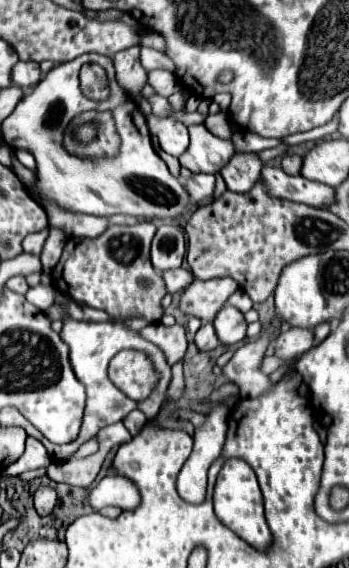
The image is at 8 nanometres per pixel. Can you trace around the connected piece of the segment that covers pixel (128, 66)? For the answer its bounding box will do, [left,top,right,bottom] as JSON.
[112,47,152,115]

